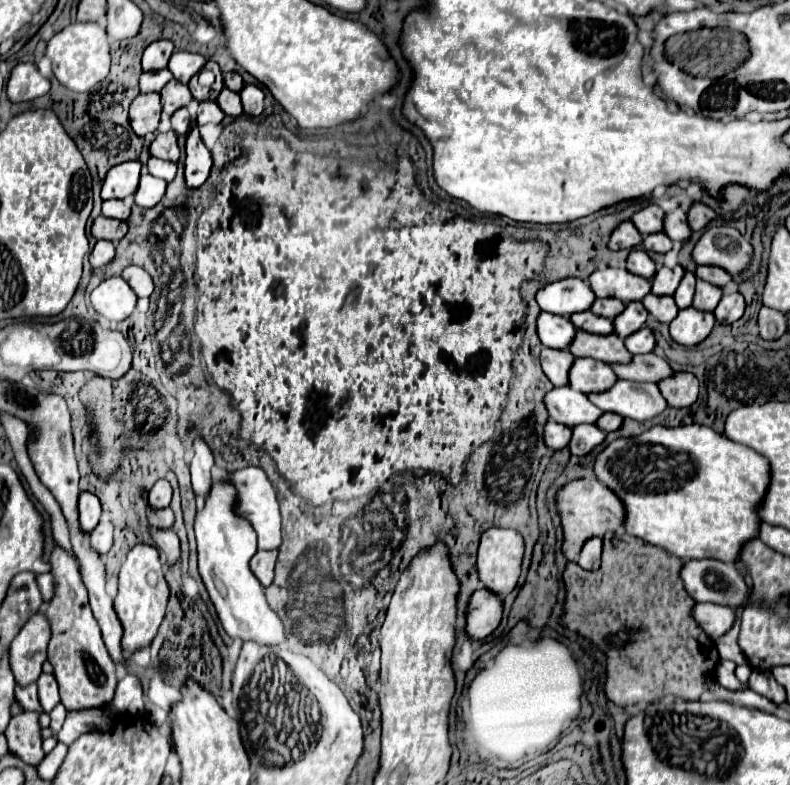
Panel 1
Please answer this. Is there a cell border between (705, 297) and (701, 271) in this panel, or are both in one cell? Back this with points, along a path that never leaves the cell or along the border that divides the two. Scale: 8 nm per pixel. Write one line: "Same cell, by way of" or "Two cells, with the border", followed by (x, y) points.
Two cells, with the border (697, 279), (709, 282), (710, 284), (714, 284), (714, 286), (720, 286), (720, 288), (725, 288)

